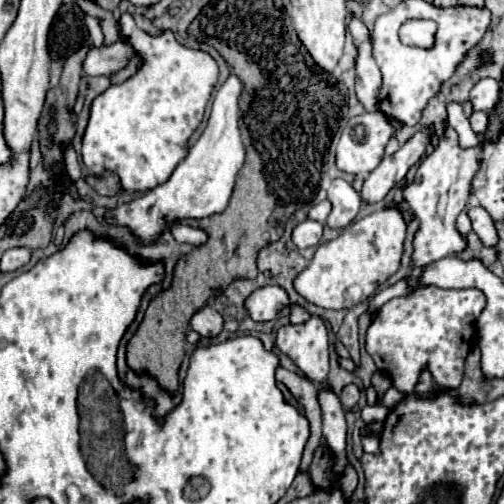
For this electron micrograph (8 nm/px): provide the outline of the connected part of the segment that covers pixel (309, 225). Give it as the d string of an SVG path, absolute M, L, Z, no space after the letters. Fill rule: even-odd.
M305 220L293 228L291 240L299 250L305 250L309 246L317 246L321 242L321 234L323 234L323 224L315 220Z

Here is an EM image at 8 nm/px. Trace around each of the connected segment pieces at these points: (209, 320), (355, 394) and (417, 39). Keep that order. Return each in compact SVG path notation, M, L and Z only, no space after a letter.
M205 304L191 318L191 328L195 332L199 332L201 336L217 336L223 330L223 318L217 310L213 310L209 304Z
M355 384L345 386L343 392L341 392L341 396L339 396L339 400L341 400L341 404L343 404L343 410L355 408L355 404L357 404L357 400L359 400L359 388L357 388Z
M407 20L401 28L401 44L417 46L417 48L433 48L437 24L431 20Z

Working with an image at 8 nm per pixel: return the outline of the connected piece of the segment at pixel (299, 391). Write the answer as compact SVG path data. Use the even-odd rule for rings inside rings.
M285 368L277 370L277 380L283 382L291 390L291 394L305 406L305 416L307 416L310 425L310 436L305 445L299 472L307 472L309 464L313 460L313 454L323 443L321 406L319 406L319 400L317 400L319 390L309 378L303 378L303 376L299 376L295 372L289 372Z

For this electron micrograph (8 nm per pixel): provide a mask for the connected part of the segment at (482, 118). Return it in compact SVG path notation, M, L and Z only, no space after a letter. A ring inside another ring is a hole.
M473 112L471 118L469 118L469 122L471 122L473 132L483 134L485 128L487 128L487 114L485 114L485 112Z

